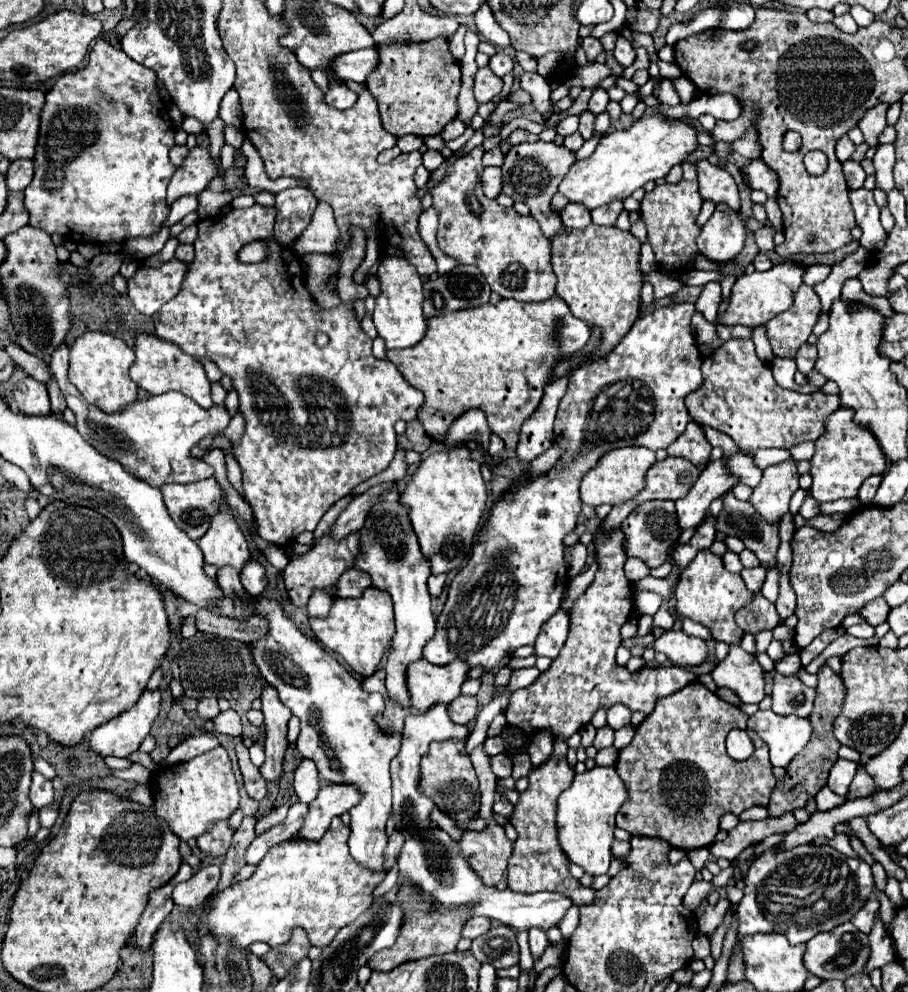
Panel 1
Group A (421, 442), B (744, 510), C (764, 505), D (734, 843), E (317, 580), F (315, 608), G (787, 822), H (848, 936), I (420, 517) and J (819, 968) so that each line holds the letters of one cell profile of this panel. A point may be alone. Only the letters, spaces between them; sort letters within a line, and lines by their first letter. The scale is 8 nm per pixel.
A
B
C
D G
E
F
H J
I

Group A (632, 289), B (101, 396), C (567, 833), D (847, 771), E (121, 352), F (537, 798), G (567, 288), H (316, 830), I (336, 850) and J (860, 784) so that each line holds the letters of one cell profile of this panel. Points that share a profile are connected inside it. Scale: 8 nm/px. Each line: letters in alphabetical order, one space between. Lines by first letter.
A G
B E
C
D
F
H
I
J

